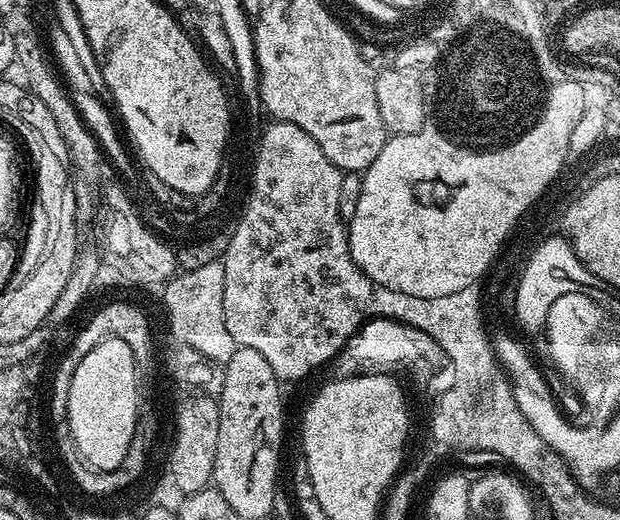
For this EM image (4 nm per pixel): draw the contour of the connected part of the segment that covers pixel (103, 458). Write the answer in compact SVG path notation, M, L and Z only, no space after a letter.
M102 340L98 348L90 348L86 356L82 356L82 364L74 371L70 383L70 394L66 424L72 433L72 442L81 454L83 461L95 470L118 470L130 448L131 438L136 430L138 413L138 367L130 352L130 344L122 340Z

